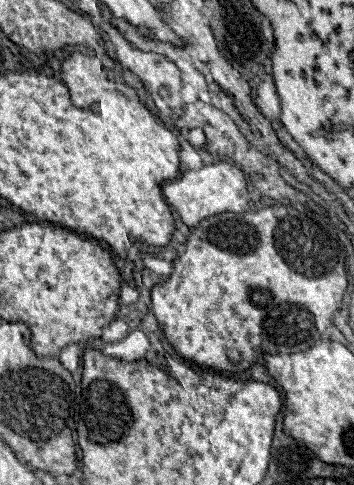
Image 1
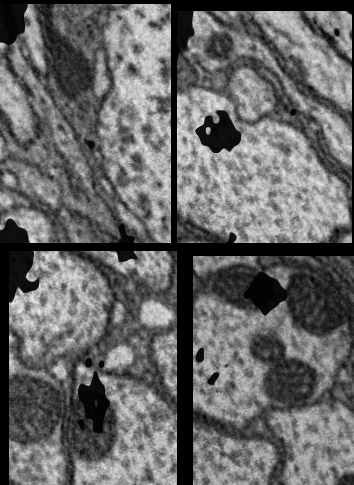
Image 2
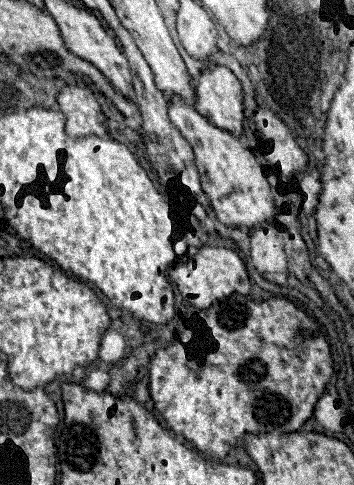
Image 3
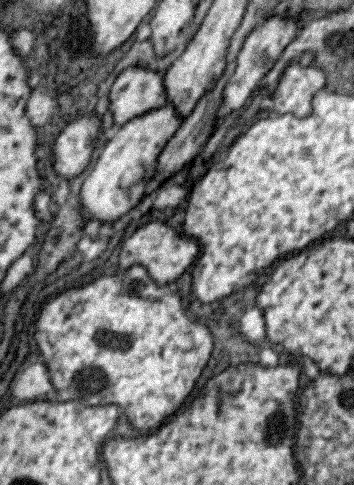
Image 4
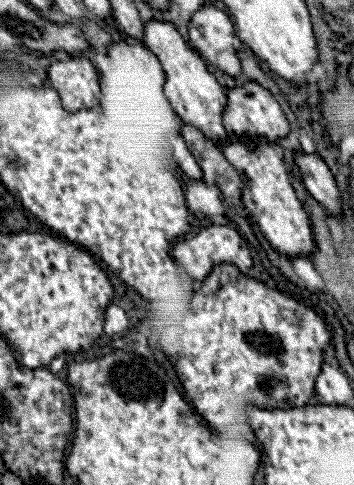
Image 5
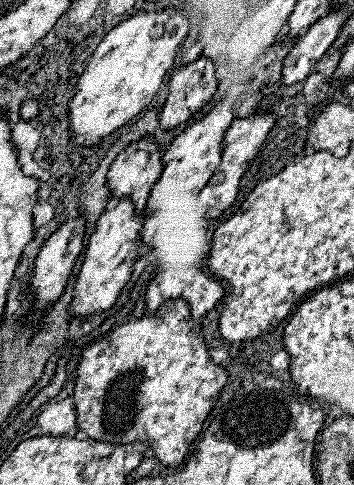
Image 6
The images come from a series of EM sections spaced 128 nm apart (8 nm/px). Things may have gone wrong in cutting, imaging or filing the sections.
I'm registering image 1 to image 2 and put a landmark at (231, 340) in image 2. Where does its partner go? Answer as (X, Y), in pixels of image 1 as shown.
(221, 291)

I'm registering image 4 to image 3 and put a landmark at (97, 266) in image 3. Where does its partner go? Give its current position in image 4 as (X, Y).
(268, 242)

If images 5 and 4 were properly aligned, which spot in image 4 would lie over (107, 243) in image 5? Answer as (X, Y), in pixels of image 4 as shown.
(267, 251)

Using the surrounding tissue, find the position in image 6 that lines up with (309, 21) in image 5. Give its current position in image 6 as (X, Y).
(100, 50)

